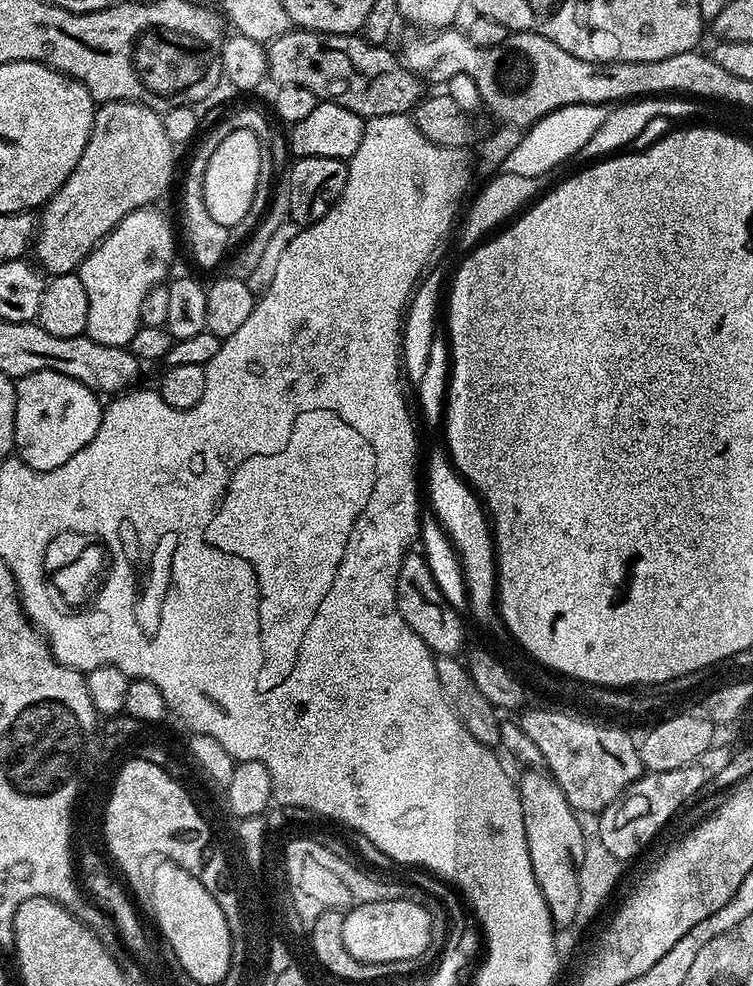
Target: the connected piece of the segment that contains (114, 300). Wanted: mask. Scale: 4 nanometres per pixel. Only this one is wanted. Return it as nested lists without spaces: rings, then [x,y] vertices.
[[[149,206],[126,214],[126,218],[122,218],[122,222],[118,222],[118,226],[114,226],[114,230],[106,234],[103,242],[80,263],[78,275],[82,286],[86,286],[88,299],[86,334],[94,342],[102,342],[102,346],[127,348],[140,329],[142,298],[146,298],[150,290],[161,287],[169,279],[168,271],[176,256],[176,236],[172,233],[171,222],[158,209],[159,207]]]

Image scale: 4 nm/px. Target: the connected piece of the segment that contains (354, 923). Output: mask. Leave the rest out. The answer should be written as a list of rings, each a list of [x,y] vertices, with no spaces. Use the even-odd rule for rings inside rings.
[[[379,900],[347,909],[342,922],[342,942],[346,942],[346,950],[367,964],[420,960],[430,946],[433,916],[423,903],[415,904],[414,900]]]

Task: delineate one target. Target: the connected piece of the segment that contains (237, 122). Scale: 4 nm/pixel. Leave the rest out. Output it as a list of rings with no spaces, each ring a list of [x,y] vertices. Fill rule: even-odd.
[[[244,108],[241,112],[232,112],[225,120],[217,122],[213,128],[205,127],[202,135],[195,141],[196,149],[192,152],[192,157],[188,160],[188,169],[184,172],[184,185],[180,188],[180,212],[184,215],[184,236],[188,239],[188,248],[192,251],[192,260],[200,268],[216,268],[221,267],[222,261],[229,255],[228,236],[230,229],[222,226],[222,222],[214,222],[210,210],[206,210],[206,198],[204,197],[204,179],[206,178],[206,166],[210,154],[214,154],[214,150],[218,150],[222,138],[226,138],[226,134],[234,134],[234,130],[239,128],[251,128],[260,130],[264,124],[264,120],[252,108]]]

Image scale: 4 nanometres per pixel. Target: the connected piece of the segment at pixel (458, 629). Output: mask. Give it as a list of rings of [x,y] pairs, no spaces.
[[[410,550],[402,558],[396,583],[396,601],[402,618],[406,618],[406,626],[410,626],[410,630],[414,630],[414,634],[418,634],[418,638],[422,638],[422,642],[426,642],[428,649],[436,656],[456,656],[459,653],[459,648],[464,644],[461,613],[443,597],[423,551]]]

